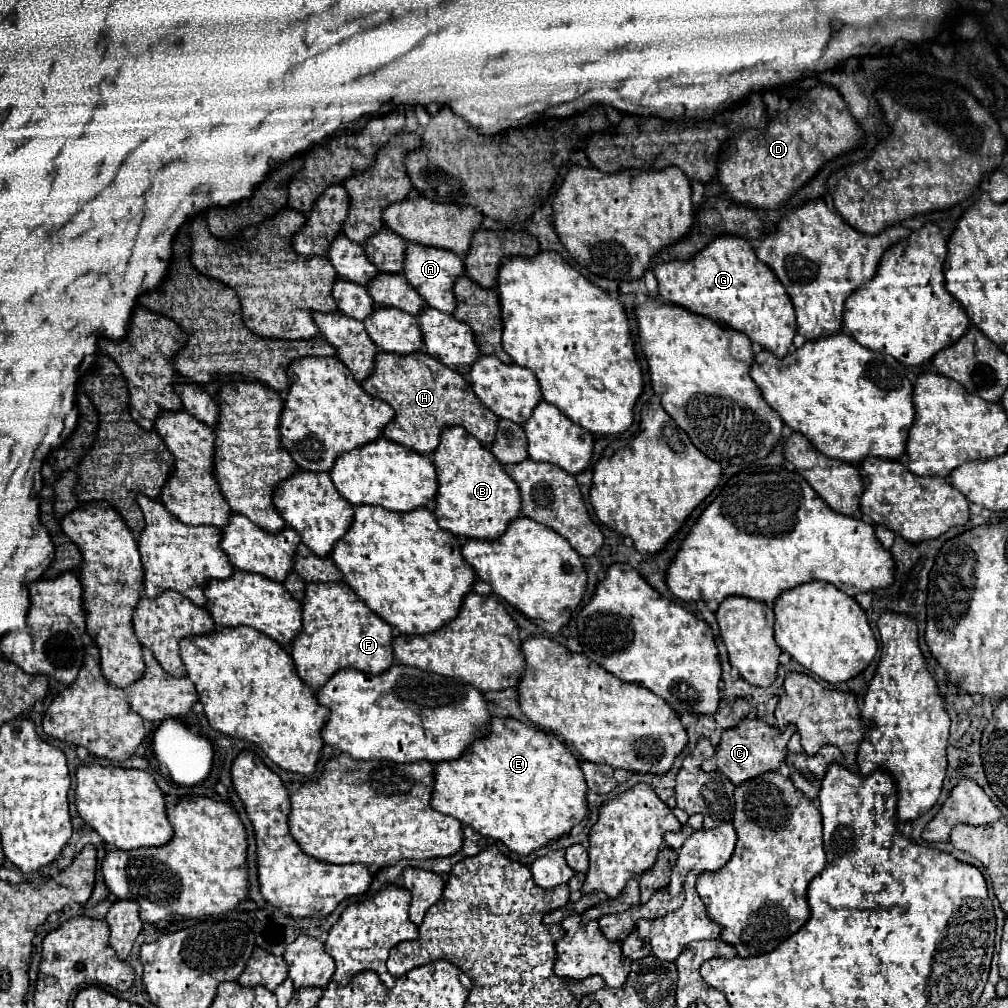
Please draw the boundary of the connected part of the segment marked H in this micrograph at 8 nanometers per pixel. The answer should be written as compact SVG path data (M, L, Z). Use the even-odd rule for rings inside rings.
M423 351L399 355L399 353L377 353L371 375L361 381L361 387L389 403L395 411L391 425L385 425L383 437L405 445L417 453L431 453L437 447L437 437L443 427L461 425L483 445L491 447L497 429L497 415L493 415L481 401L477 401L469 383L453 369L441 365L435 357Z

